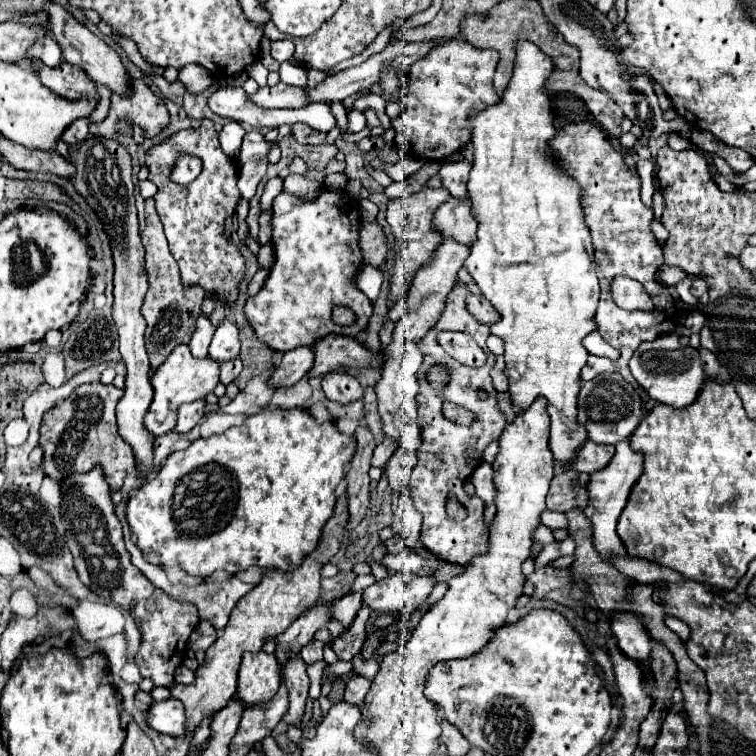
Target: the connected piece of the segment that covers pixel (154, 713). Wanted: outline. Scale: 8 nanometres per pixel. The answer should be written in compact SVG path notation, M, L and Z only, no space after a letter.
M170 697L162 703L154 703L148 711L148 723L158 733L166 733L172 737L186 737L186 715L182 701Z

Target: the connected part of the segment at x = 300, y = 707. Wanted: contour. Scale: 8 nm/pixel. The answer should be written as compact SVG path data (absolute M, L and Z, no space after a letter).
M290 653L290 657L286 659L286 663L282 667L282 675L284 675L284 683L288 687L288 699L290 699L290 707L284 715L284 721L288 725L294 725L304 715L306 701L308 701L308 687L310 687L306 663L302 661L302 657L298 653Z

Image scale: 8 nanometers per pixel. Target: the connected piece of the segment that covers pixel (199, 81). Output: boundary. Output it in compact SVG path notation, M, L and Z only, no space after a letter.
M186 65L180 69L178 81L182 81L190 93L200 93L212 85L212 75L200 65Z

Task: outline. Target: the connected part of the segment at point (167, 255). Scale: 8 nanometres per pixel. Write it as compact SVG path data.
M152 197L146 199L146 229L142 231L142 243L146 247L146 273L148 273L148 281L150 281L150 289L148 289L144 305L142 305L144 319L148 321L146 351L150 355L152 369L158 369L176 345L190 341L190 337L194 333L194 323L198 319L200 305L204 299L204 289L200 285L196 285L192 289L182 287L178 263L174 261L174 257L168 249L168 241L162 231L162 223L158 219Z

